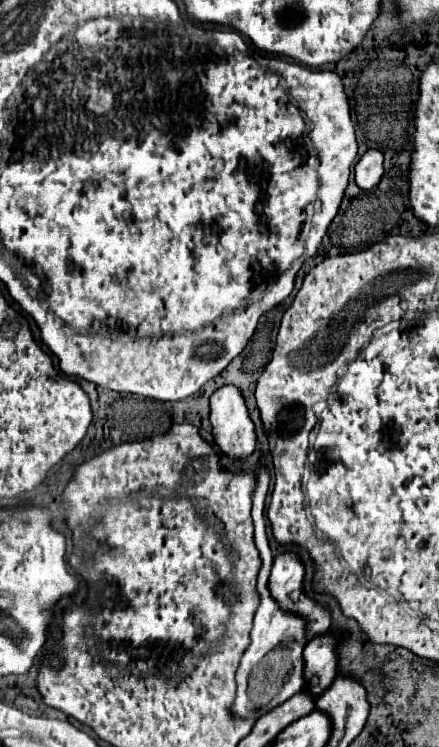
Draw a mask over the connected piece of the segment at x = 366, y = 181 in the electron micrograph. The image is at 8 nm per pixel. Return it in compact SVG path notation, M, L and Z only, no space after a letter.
M369 148L355 164L355 182L363 190L371 190L379 184L383 174L383 154Z

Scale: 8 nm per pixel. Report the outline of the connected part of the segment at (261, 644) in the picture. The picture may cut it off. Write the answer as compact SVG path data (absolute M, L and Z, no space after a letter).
M259 466L251 514L253 514L253 522L255 522L255 544L257 544L257 548L261 552L261 560L263 560L261 572L257 578L257 592L261 594L261 604L259 604L255 620L253 620L251 644L237 670L237 698L233 704L233 712L243 718L263 716L271 708L289 700L293 694L301 692L305 686L303 648L307 646L307 620L301 618L299 614L285 612L269 592L269 574L271 574L271 566L273 566L273 552L271 552L269 538L267 538L267 518L265 518L267 490L269 490L269 470L267 470L267 466Z

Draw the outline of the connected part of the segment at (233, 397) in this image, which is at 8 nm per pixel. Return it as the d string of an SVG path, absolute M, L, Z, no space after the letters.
M221 386L211 394L211 426L219 450L231 458L245 458L255 450L255 430L249 418L249 410L243 400L243 392L237 386Z

